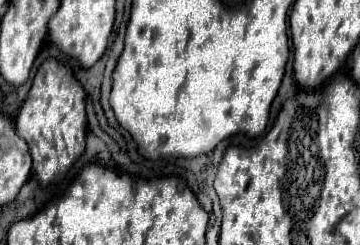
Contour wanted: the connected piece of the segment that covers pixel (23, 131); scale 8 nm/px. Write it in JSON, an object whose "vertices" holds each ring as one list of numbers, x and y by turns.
{"vertices":[[46,60,40,66,28,98,16,118,16,132,30,148,32,174,42,186,58,182,66,176,86,146,86,94,72,70,56,60]]}

